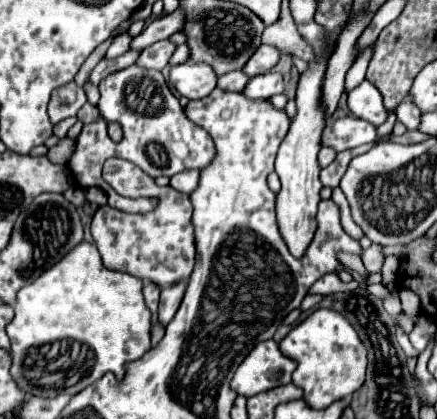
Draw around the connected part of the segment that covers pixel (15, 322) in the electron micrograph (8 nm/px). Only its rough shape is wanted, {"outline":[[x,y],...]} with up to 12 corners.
{"outline":[[90,242],[18,292],[26,396],[78,394],[150,350],[142,280]]}

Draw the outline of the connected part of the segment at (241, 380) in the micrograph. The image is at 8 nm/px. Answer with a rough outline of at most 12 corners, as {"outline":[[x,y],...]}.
{"outline":[[264,340],[230,386],[254,396],[290,382],[294,360]]}

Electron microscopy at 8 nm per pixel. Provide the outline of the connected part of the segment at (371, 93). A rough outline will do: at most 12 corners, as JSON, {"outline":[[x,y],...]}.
{"outline":[[364,80],[348,92],[354,116],[376,126],[388,112],[378,88]]}

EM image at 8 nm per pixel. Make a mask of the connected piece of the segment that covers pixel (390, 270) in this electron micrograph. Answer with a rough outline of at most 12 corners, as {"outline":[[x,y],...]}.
{"outline":[[397,256],[386,257],[381,268],[382,283],[395,279]]}

